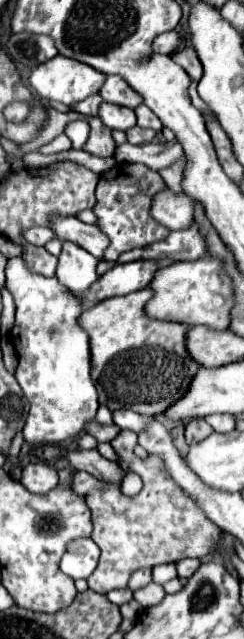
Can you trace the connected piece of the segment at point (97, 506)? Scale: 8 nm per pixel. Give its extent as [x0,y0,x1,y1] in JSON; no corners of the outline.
[72,430,222,593]

